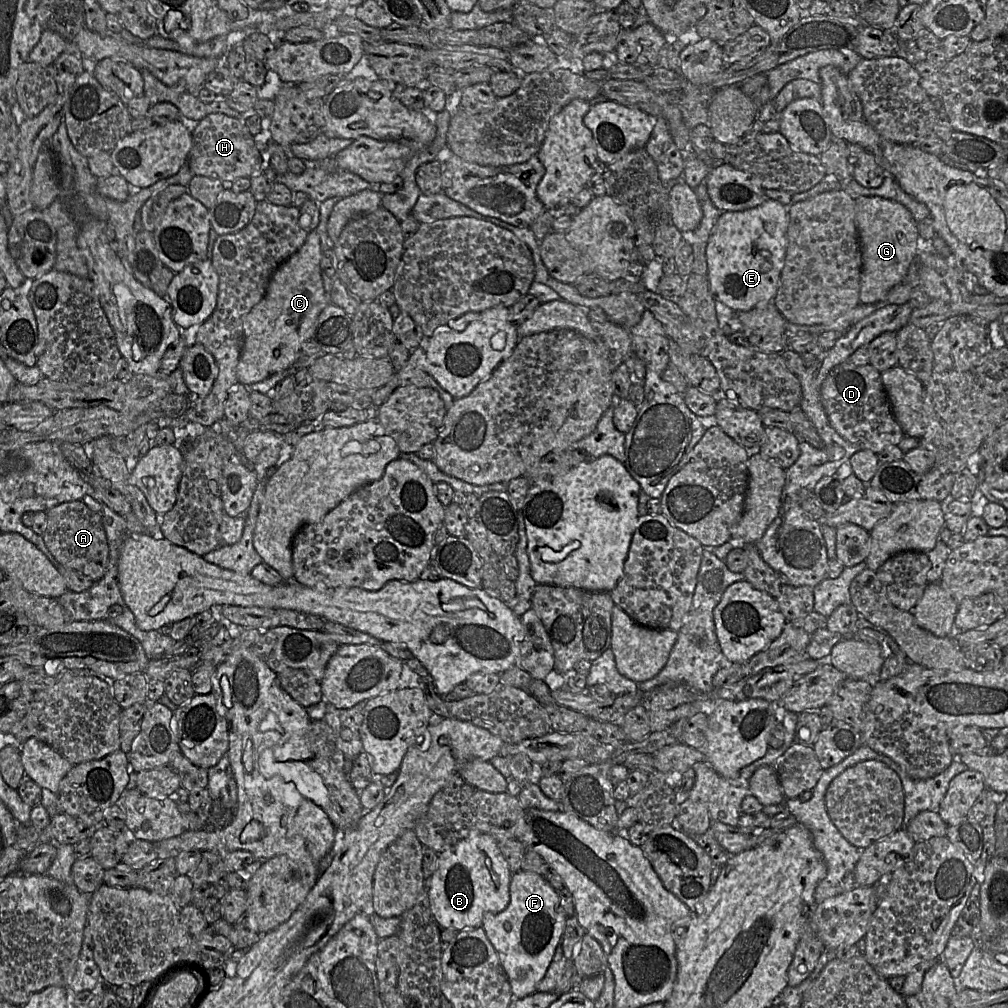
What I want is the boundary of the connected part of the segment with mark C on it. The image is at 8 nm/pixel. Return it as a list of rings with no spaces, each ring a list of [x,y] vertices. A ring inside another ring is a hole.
[[[313,230],[299,250],[273,272],[263,298],[244,318],[243,347],[236,367],[238,383],[251,386],[286,370],[302,344],[311,339],[318,316],[328,304],[320,262],[320,239]]]

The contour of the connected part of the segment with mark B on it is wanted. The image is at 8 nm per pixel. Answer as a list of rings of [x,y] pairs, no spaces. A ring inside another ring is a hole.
[[[484,833],[471,835],[438,854],[437,868],[427,884],[430,908],[441,929],[481,927],[486,914],[507,908],[512,873],[494,837]]]

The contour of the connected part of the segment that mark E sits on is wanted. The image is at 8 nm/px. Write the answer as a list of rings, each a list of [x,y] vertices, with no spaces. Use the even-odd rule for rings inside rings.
[[[769,198],[754,208],[720,213],[706,246],[706,277],[715,301],[736,312],[773,301],[785,264],[788,225],[785,205]]]

